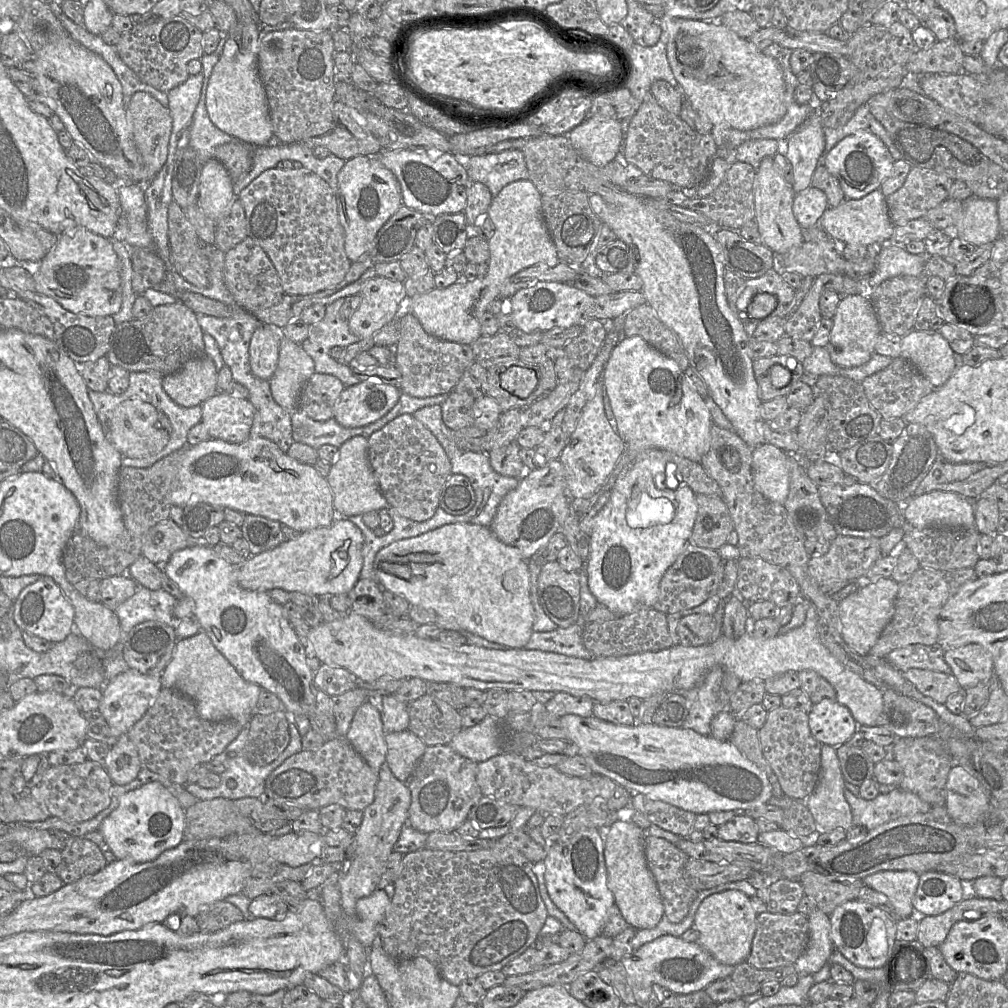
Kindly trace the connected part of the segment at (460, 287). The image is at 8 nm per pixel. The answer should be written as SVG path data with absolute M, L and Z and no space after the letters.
M529 179L506 185L493 198L487 211L493 224L493 235L488 240L490 258L486 276L465 283L454 283L444 289L434 288L428 293L407 299L403 308L418 319L428 334L471 345L481 335L481 317L491 301L501 298L500 290L506 280L531 266L542 264L554 267L560 262L543 218L541 197Z

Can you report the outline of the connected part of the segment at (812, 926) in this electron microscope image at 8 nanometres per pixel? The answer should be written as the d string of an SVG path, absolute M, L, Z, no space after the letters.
M816 909L808 916L810 937L805 952L796 960L794 967L799 976L813 975L829 963L834 945L831 939L830 918Z

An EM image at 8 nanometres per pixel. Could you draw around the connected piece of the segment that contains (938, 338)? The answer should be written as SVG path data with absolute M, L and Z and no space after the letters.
M912 329L902 337L900 356L909 360L934 388L942 387L956 369L956 354L938 331Z

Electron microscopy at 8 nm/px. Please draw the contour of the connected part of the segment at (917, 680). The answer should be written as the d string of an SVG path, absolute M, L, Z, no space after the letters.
M911 668L902 673L916 689L937 703L945 704L948 697L962 690L955 676L943 672Z

